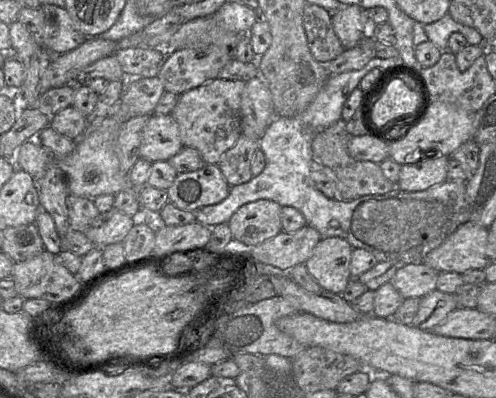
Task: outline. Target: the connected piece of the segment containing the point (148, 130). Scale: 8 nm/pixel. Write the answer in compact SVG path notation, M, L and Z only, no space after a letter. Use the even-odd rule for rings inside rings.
M171 114L149 115L142 131L140 158L150 162L168 161L183 147L178 124Z

